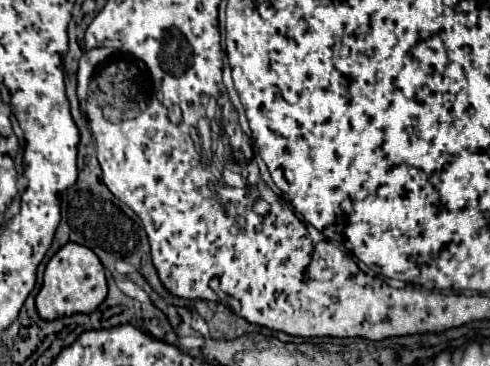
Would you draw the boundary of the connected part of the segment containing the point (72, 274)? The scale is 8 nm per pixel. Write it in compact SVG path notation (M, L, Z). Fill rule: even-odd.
M65 244L61 246L55 256L49 260L43 286L35 298L37 312L43 320L55 320L59 316L71 316L77 312L93 312L107 296L107 280L105 270L95 252L83 248L81 244Z

